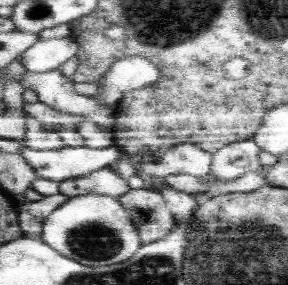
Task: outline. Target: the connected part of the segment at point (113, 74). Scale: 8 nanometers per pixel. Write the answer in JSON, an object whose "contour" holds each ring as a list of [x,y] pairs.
{"contour":[[[123,58],[115,62],[105,78],[100,80],[106,88],[106,93],[99,99],[114,106],[125,90],[151,84],[157,80],[157,74],[159,71],[146,58]]]}

